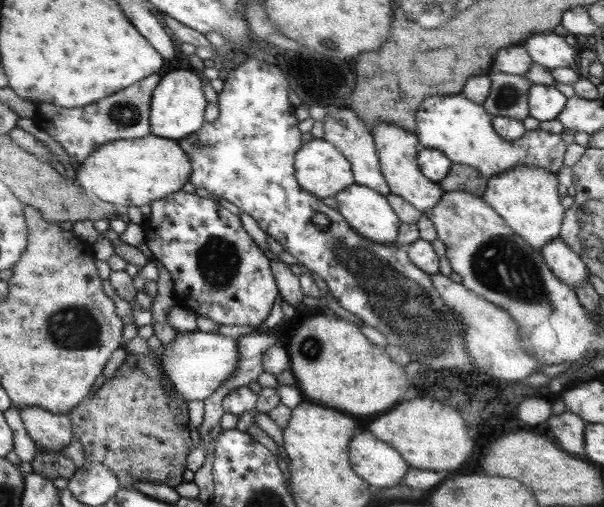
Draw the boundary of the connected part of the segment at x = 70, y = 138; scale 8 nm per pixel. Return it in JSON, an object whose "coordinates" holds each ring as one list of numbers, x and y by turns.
{"coordinates":[[156,73,150,74,144,80,112,96,96,100,84,108,60,108,52,104,37,104,37,111,32,120,36,128,46,132,62,146,71,162,80,163,101,144,113,140,140,139,150,135,148,108,152,92,160,78]]}

